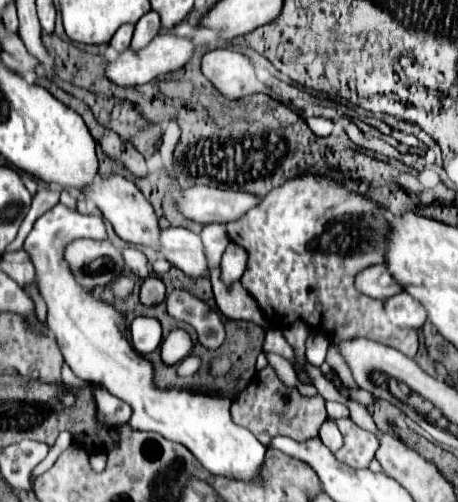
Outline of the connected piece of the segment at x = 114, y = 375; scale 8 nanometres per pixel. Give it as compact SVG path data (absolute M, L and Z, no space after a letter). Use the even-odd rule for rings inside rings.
M59 203L55 205L55 209L49 209L47 213L43 213L43 217L35 221L33 231L23 245L35 267L39 293L47 303L47 327L55 335L65 363L77 377L103 385L109 393L131 405L133 415L129 419L129 425L133 429L155 431L169 441L185 445L213 475L227 475L229 479L257 477L267 447L261 445L249 429L233 423L229 415L231 401L227 397L157 387L153 363L141 357L141 353L137 353L127 341L127 317L121 311L97 297L85 299L89 301L89 309L87 317L83 313L83 319L71 307L71 273L65 271L65 245L75 239L105 237L107 231L99 217L81 215L79 211L71 211Z

